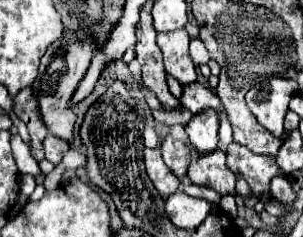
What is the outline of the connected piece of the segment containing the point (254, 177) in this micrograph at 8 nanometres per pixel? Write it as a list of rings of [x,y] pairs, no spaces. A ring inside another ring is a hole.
[[[230,143],[230,147],[228,147],[226,165],[234,173],[242,173],[244,179],[248,181],[248,185],[254,193],[254,197],[246,201],[248,207],[256,205],[256,201],[262,193],[268,193],[268,185],[270,185],[270,179],[274,175],[282,175],[274,157],[252,153],[252,151],[244,149],[242,145],[236,145],[236,143]]]

